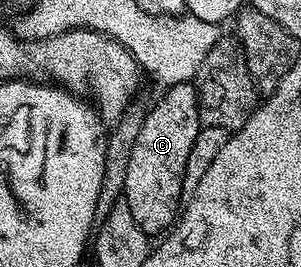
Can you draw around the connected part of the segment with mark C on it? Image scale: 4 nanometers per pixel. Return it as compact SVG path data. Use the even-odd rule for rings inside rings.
M193 84L172 85L153 106L149 106L144 127L132 156L128 158L128 175L124 179L122 196L132 211L132 219L140 223L147 235L162 235L177 222L184 205L181 184L184 183L188 153L200 128L198 91Z

